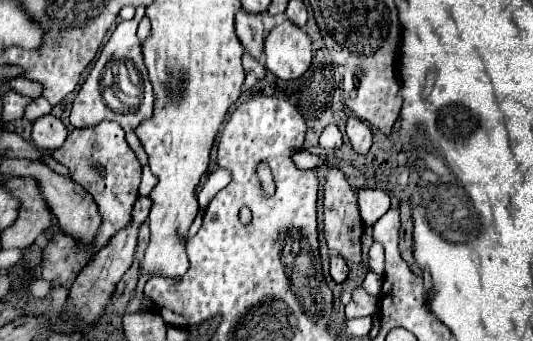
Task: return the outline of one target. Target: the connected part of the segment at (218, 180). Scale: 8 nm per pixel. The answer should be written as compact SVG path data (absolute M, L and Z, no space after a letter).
M224 169L212 171L212 173L208 175L208 179L206 179L206 183L202 185L200 193L198 193L198 203L200 203L200 207L206 209L208 203L212 201L212 197L214 197L218 191L222 191L228 183L230 183L230 173L228 173L228 171L224 171Z

